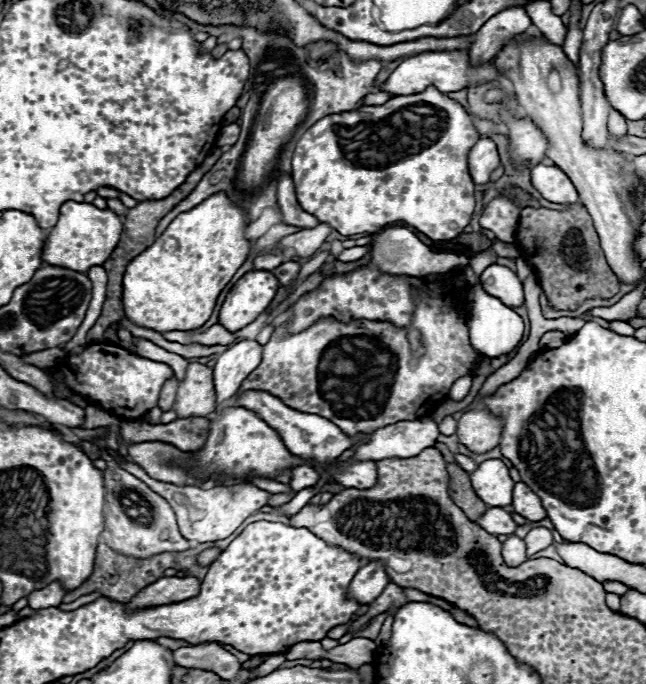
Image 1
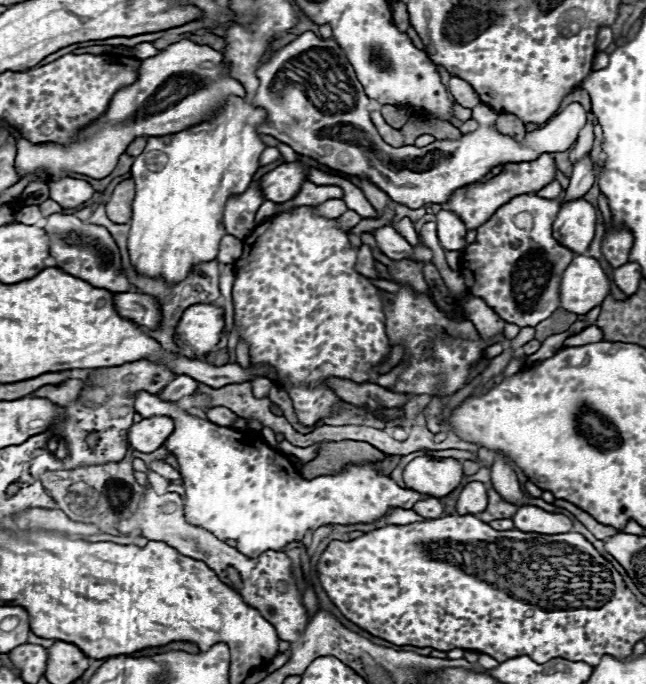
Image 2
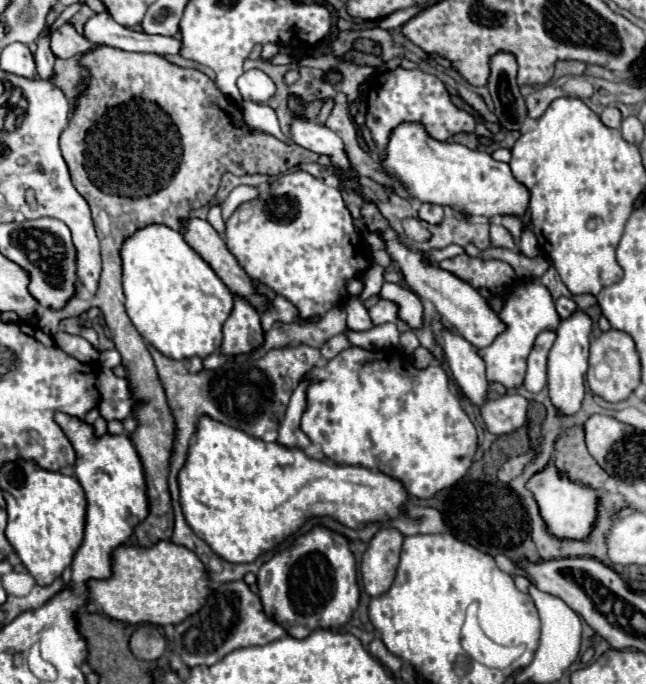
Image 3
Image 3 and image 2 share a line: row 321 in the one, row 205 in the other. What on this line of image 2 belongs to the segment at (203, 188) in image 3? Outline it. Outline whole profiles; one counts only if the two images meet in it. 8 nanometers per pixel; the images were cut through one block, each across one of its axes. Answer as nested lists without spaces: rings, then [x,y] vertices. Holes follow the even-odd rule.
[[[132,178],[120,182],[116,188],[114,188],[114,194],[112,198],[108,200],[106,204],[106,214],[112,222],[116,224],[124,224],[130,220],[130,214],[132,214],[132,198],[134,198],[134,182]]]

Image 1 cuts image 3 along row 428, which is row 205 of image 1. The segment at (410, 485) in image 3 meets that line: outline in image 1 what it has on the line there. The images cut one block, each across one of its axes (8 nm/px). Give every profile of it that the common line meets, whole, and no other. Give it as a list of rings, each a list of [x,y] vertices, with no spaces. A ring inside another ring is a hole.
[[[428,86],[420,94],[394,96],[394,98],[390,98],[382,106],[360,106],[360,110],[330,114],[330,116],[320,118],[314,126],[310,126],[302,134],[302,138],[298,140],[298,144],[296,144],[296,150],[294,150],[294,156],[292,156],[292,178],[294,178],[294,184],[296,184],[296,194],[298,194],[298,200],[304,206],[304,210],[308,210],[310,214],[314,214],[320,222],[328,222],[334,230],[338,230],[344,236],[362,234],[362,232],[376,234],[384,226],[388,226],[392,222],[392,224],[412,226],[412,228],[416,228],[418,232],[426,234],[432,240],[452,240],[458,234],[462,234],[462,230],[470,224],[472,214],[474,214],[474,206],[476,206],[476,200],[474,200],[474,182],[472,182],[470,172],[468,172],[468,150],[476,144],[476,138],[480,138],[480,134],[472,126],[472,120],[470,120],[468,112],[464,110],[464,106],[460,106],[456,100],[448,98],[446,94],[438,92],[434,86]],[[408,106],[430,106],[430,110],[434,112],[434,116],[440,118],[440,124],[436,128],[430,128],[430,130],[424,130],[424,128],[420,128],[416,124],[408,124],[404,118],[400,118],[400,110],[404,110]]]

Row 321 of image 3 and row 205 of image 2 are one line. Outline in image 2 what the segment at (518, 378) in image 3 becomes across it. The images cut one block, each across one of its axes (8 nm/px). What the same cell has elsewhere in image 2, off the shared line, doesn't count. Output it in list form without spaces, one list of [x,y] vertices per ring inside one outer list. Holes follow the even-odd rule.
[[[536,194],[514,196],[478,228],[476,240],[462,252],[460,274],[468,294],[482,298],[508,324],[520,328],[536,326],[560,304],[560,278],[576,254],[552,238],[552,222],[558,212],[558,200],[546,200]],[[518,212],[530,212],[534,216],[530,232],[514,226],[512,216]]]

